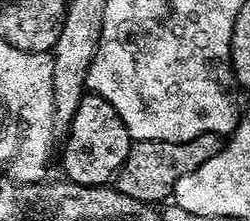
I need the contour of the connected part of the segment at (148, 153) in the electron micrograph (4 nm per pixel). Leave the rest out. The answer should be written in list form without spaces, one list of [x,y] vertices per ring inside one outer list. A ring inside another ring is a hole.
[[[210,132],[198,136],[192,142],[135,142],[131,145],[127,158],[122,162],[124,170],[116,181],[116,187],[127,199],[134,198],[134,201],[146,204],[156,204],[154,202],[160,201],[163,203],[173,189],[175,179],[202,166],[212,155],[218,153],[223,145],[223,139]]]

